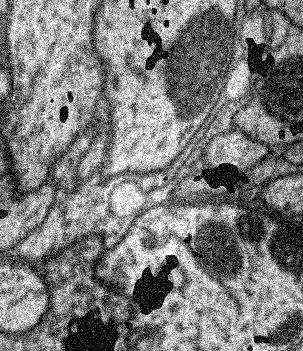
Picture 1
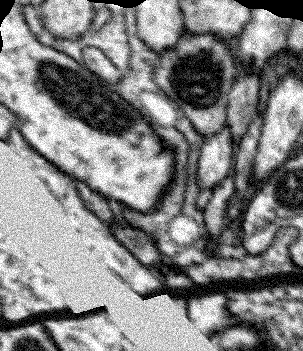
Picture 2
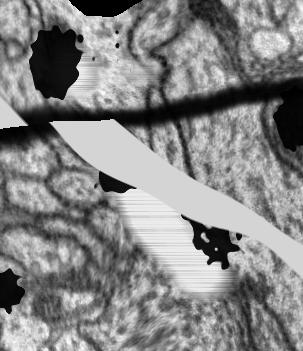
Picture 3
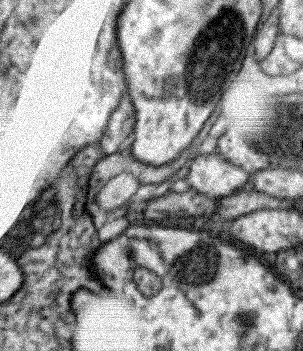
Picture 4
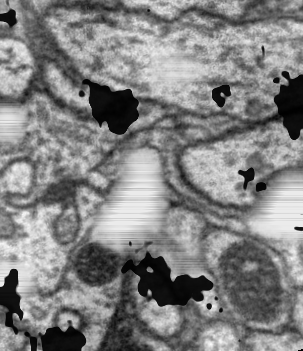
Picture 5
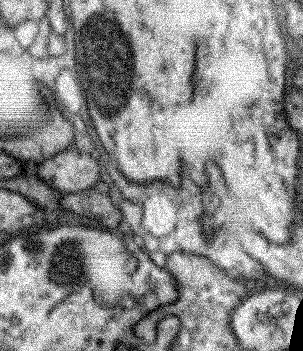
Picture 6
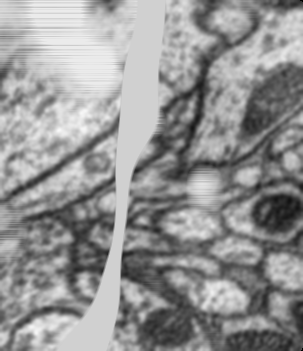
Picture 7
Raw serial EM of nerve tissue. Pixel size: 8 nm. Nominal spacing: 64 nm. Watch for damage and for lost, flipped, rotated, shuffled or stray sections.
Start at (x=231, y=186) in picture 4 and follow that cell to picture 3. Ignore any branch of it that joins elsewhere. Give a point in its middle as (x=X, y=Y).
(x=81, y=188)

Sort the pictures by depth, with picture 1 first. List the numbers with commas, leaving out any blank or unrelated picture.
1, 6, 4, 5, 2, 7, 3

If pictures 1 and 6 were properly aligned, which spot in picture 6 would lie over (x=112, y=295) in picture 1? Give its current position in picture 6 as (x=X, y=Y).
(x=165, y=318)

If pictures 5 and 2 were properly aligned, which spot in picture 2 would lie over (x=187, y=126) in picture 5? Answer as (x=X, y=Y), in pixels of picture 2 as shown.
(x=130, y=236)

